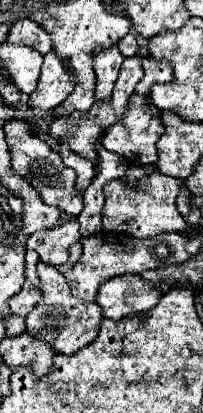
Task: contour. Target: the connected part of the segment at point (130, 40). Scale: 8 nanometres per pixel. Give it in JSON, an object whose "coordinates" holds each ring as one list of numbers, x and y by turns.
{"coordinates":[[133,33,125,35,125,37,117,43,117,47,119,47,119,51,123,53,123,57,133,57,133,55,137,53,137,39,135,39,135,35,133,35]]}

